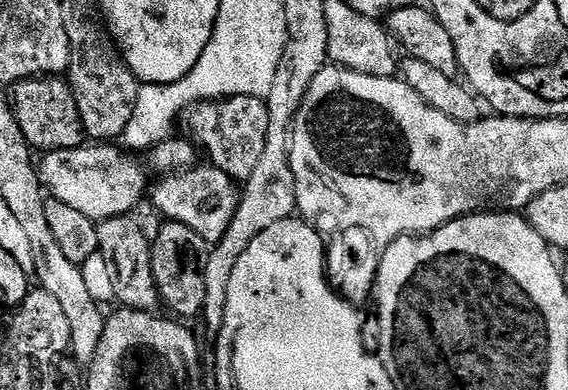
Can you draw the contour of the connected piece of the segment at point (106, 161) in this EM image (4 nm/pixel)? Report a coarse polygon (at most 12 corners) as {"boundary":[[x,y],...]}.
{"boundary":[[114,144],[48,150],[47,195],[96,224],[129,215],[148,190]]}

